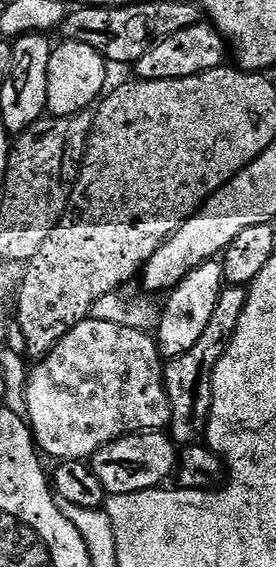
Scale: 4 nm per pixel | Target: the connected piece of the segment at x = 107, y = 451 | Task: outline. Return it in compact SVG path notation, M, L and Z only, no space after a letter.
M144 431L137 435L123 435L105 445L96 455L91 456L89 466L94 471L97 481L101 481L104 492L108 496L137 493L138 491L154 491L162 488L167 478L174 476L177 471L177 447L166 434L158 431Z

